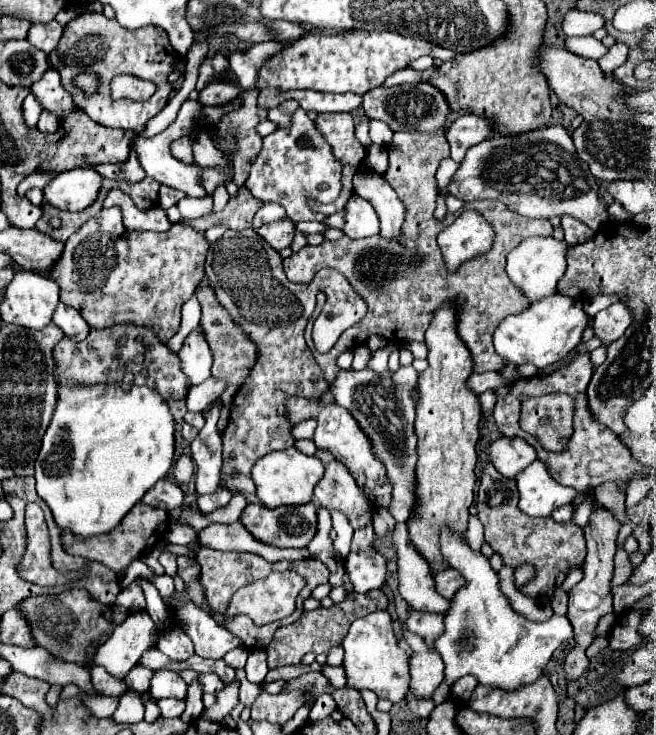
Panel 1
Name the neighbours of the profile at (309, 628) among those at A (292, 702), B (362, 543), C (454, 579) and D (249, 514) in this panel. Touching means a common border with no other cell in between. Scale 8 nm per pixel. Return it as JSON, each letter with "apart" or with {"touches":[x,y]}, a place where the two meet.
{"A":"apart","B":"apart","C":"apart","D":"apart"}

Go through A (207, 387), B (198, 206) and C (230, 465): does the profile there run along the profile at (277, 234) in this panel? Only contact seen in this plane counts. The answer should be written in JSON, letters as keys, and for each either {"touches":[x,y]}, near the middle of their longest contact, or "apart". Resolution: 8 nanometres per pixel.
{"A":"apart","B":"apart","C":{"touches":[267,242]}}

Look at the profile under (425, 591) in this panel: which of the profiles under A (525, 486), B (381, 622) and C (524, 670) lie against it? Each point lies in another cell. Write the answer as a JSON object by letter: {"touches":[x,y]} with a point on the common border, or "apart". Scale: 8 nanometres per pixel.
{"A":"apart","B":"apart","C":{"touches":[448,608]}}

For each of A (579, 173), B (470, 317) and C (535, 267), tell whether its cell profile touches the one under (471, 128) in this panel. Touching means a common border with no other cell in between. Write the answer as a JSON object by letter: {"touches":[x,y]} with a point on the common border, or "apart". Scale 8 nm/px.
{"A":{"touches":[475,144]},"B":{"touches":[448,143]},"C":"apart"}

